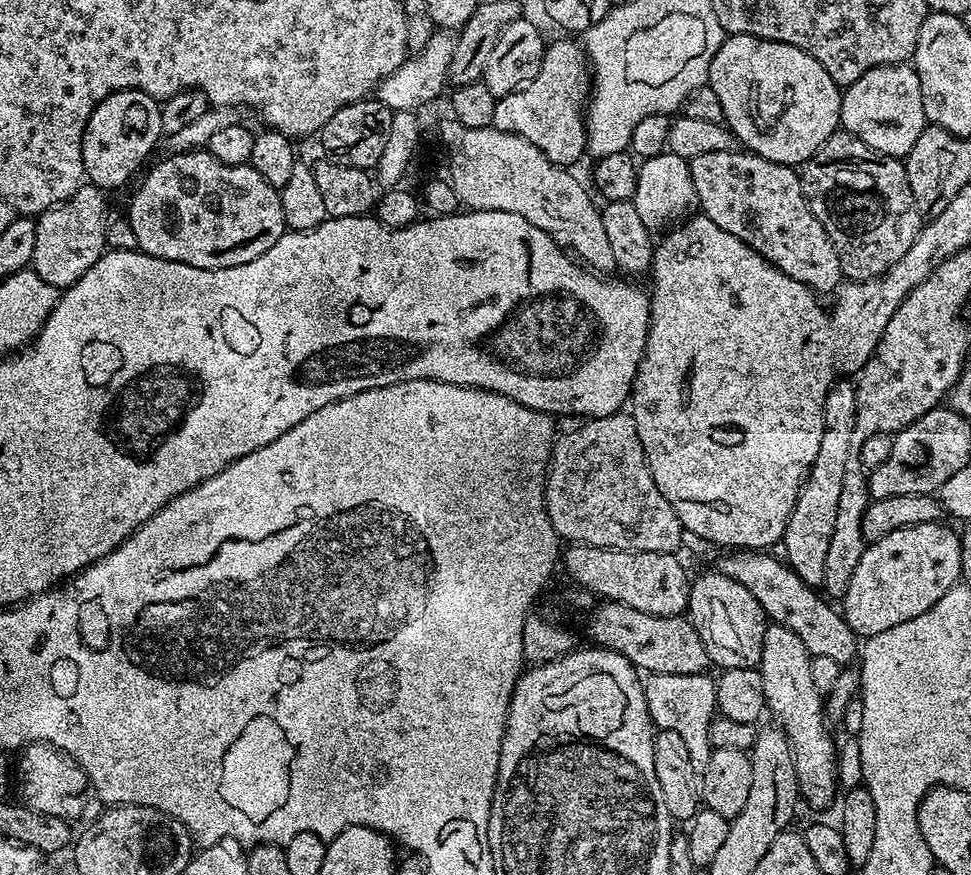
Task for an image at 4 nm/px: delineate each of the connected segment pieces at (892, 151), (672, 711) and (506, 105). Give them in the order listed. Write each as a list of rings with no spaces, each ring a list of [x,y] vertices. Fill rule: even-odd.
[[[908,62],[883,64],[847,85],[840,98],[840,124],[843,131],[860,139],[881,156],[907,157],[926,127],[922,86],[915,67]]]
[[[705,673],[670,677],[654,674],[642,684],[647,698],[649,720],[659,731],[674,730],[683,738],[688,758],[694,768],[707,763],[712,753],[712,746],[708,744],[708,732],[710,736],[710,720],[712,712],[714,716],[716,710],[716,685],[707,676]]]
[[[556,40],[552,44],[551,41],[544,49],[536,76],[523,88],[497,99],[491,127],[518,134],[534,142],[550,162],[570,166],[580,155],[585,155],[588,146],[586,109],[593,92],[594,68],[583,43]]]

